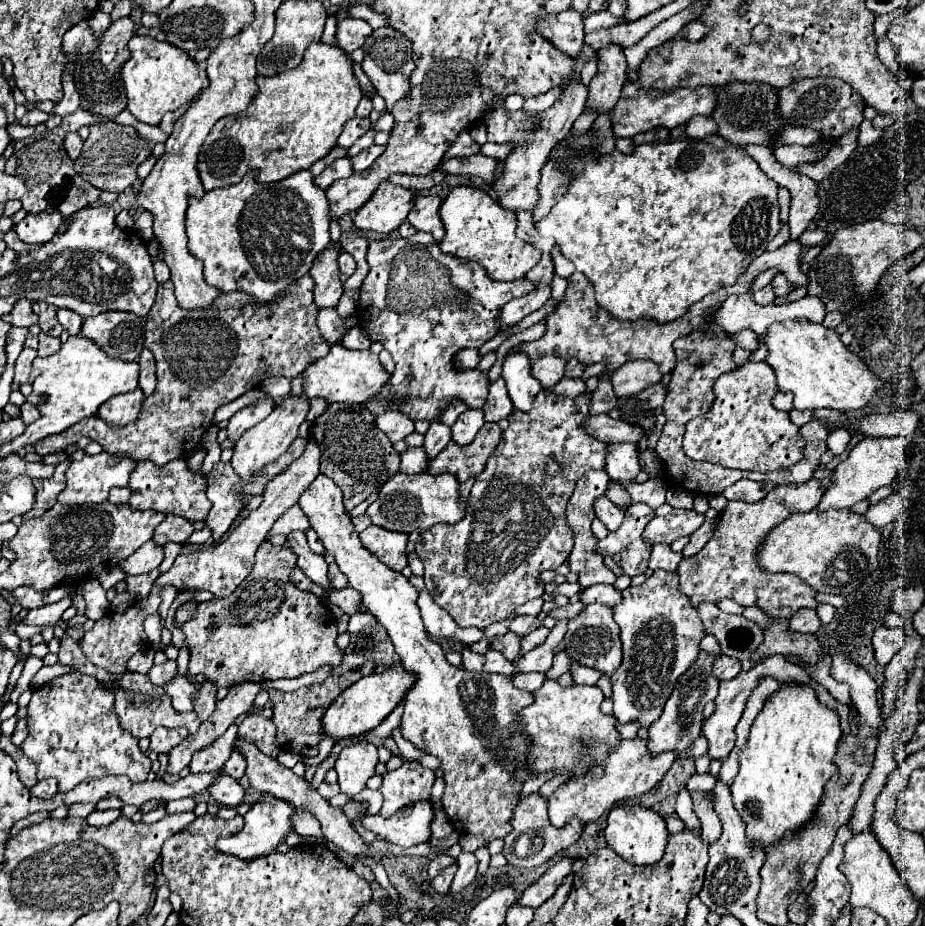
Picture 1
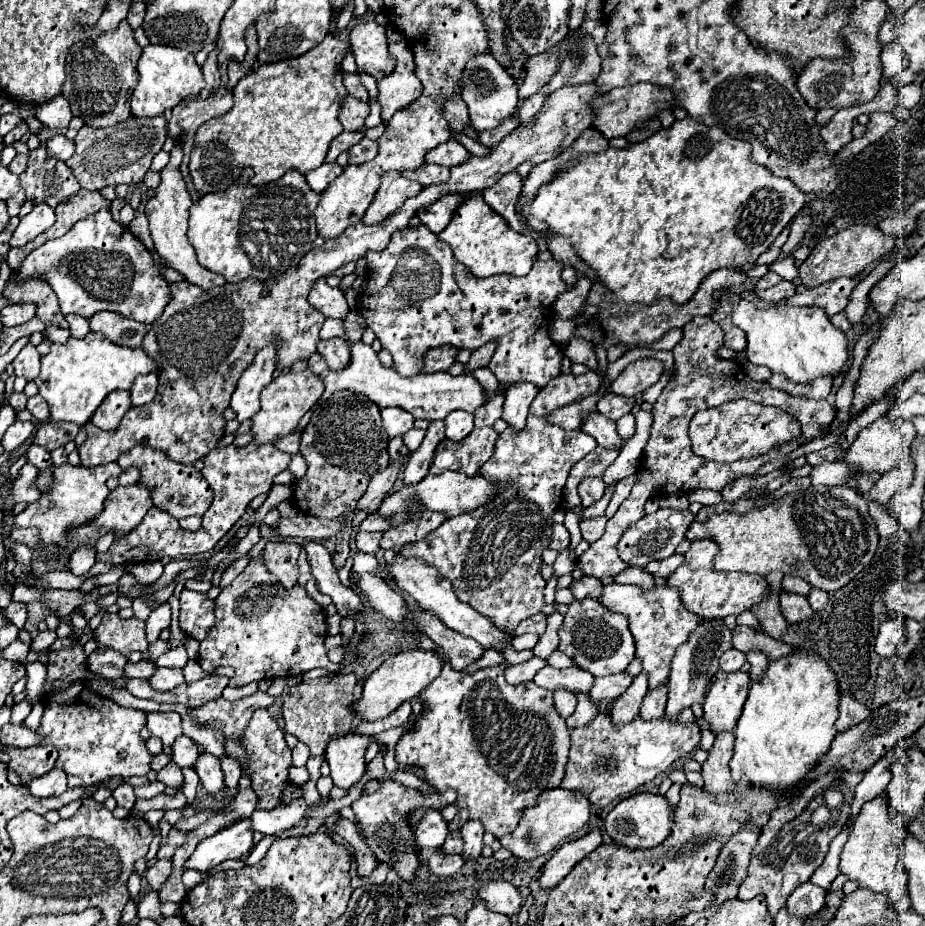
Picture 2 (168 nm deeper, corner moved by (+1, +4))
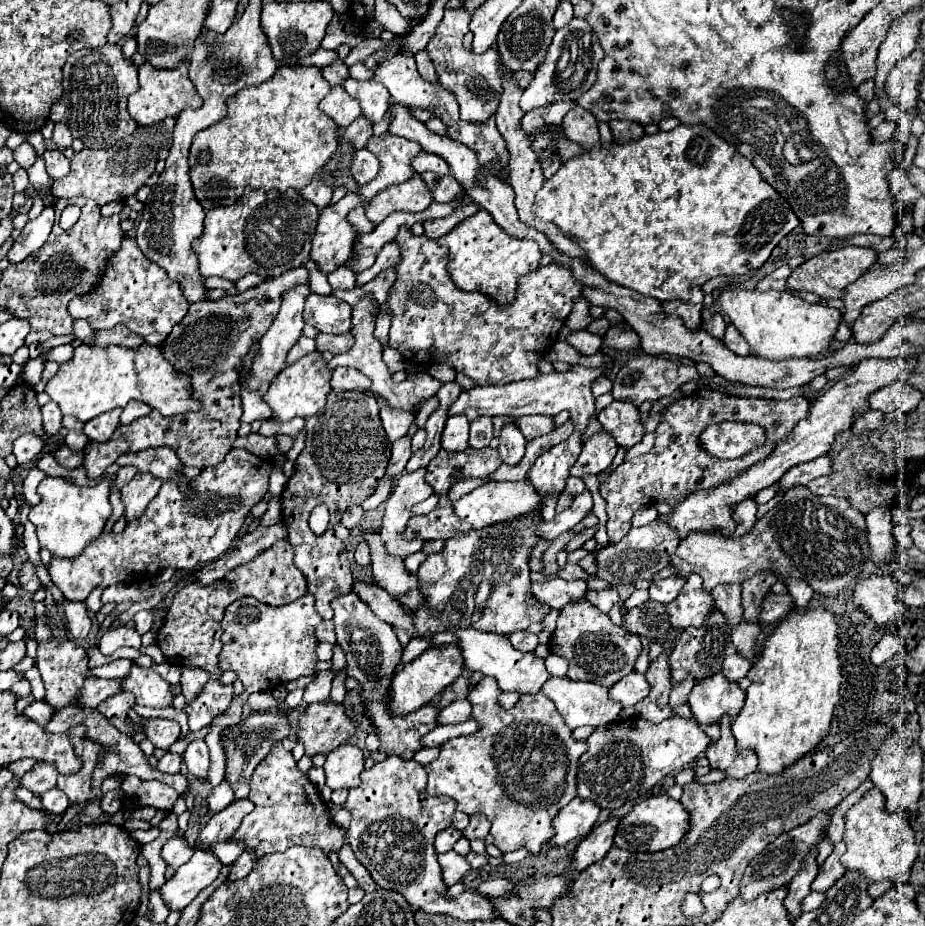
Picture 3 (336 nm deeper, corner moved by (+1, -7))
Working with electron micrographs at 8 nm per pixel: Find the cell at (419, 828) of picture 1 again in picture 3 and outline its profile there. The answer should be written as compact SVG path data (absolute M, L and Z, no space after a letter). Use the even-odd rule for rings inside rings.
M448 827L444 831L440 831L434 839L434 847L436 847L436 853L446 853L446 851L452 851L452 845L456 843L456 839L460 837L462 833L454 827Z

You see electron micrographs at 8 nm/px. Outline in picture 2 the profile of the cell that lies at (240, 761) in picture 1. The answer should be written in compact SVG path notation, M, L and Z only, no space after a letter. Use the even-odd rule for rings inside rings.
M224 758L222 760L222 772L224 772L224 784L226 788L238 788L238 780L242 776L242 768L236 758Z

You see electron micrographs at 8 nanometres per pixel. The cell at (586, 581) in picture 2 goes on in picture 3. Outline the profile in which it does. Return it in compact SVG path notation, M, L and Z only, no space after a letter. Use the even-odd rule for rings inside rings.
M554 577L548 583L532 583L532 593L536 595L536 599L550 605L552 609L562 609L566 603L586 599L588 585L584 579L564 581L560 577Z

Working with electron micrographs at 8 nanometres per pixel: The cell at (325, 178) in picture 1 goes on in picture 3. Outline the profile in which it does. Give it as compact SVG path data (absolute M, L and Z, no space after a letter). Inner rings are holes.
M314 179L310 185L306 185L306 187L300 191L300 195L302 195L304 199L312 201L312 203L314 203L316 207L320 207L320 209L324 209L324 207L330 203L332 193L334 193L334 187L332 187L330 183L320 181L320 179Z

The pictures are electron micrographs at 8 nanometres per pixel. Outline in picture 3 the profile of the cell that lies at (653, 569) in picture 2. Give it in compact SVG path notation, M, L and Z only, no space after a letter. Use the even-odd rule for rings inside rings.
M668 577L668 579L660 579L660 581L652 581L650 585L650 599L660 601L660 603L670 603L672 599L676 599L676 595L680 593L680 589L684 587L686 579L684 577Z

